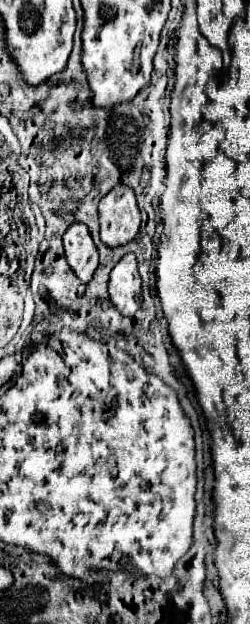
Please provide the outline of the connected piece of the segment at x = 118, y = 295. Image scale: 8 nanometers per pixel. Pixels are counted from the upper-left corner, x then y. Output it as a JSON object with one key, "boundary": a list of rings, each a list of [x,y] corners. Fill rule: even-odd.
{"boundary":[[[126,253],[110,273],[110,301],[122,315],[134,315],[142,305],[142,279],[134,253]]]}

